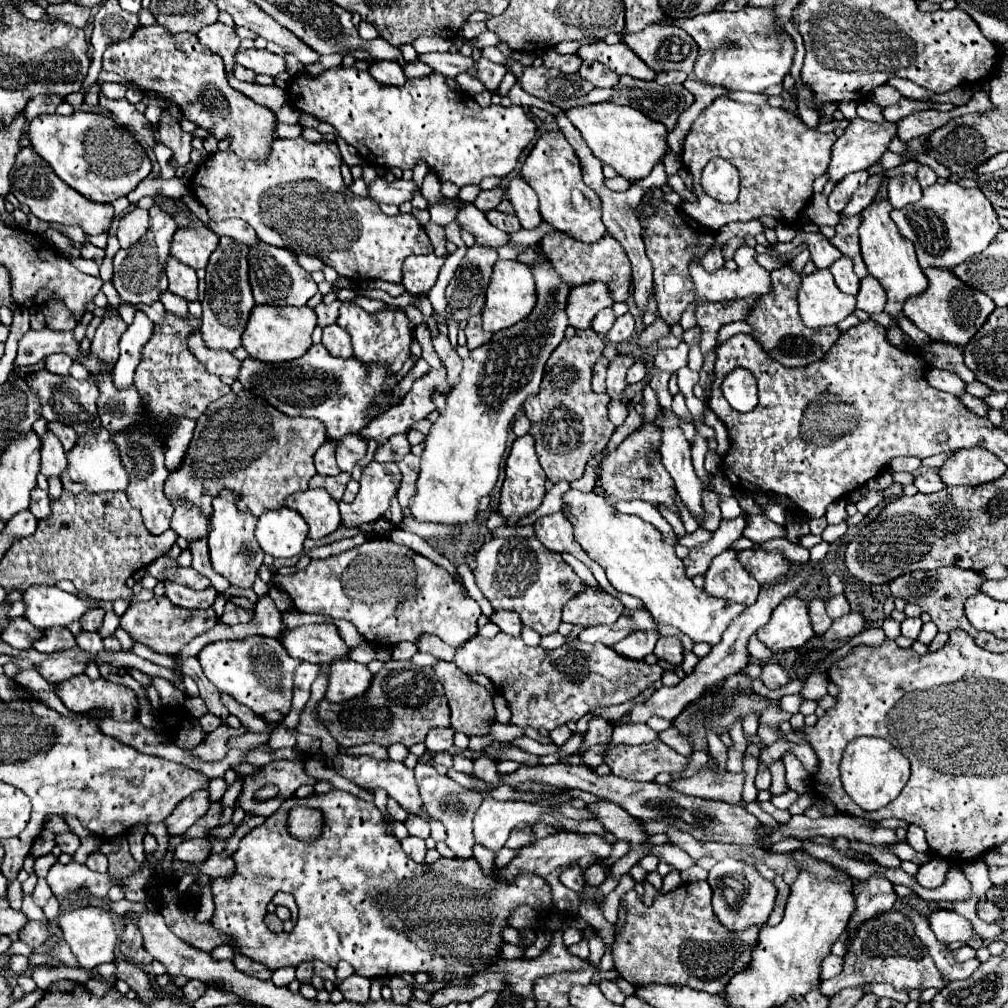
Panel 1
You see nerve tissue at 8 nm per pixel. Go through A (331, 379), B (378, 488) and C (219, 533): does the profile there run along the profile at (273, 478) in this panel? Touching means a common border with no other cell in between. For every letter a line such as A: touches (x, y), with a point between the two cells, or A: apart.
A: touches (288, 414)
B: apart
C: touches (234, 503)

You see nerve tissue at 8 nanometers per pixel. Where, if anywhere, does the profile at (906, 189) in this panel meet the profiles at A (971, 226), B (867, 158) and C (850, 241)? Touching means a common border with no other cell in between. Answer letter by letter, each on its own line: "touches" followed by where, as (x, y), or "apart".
A: touches (910, 202)
B: apart
C: apart

